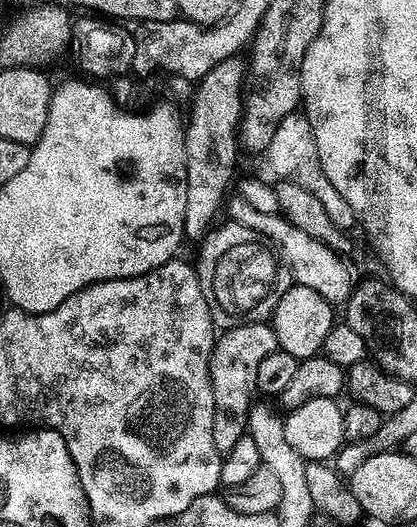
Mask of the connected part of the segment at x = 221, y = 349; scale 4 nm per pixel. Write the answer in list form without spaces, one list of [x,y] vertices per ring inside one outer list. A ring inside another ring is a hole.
[[[237,322],[226,327],[216,337],[213,353],[209,359],[209,373],[215,402],[213,437],[215,438],[215,450],[222,454],[229,453],[234,449],[235,442],[239,442],[239,438],[246,436],[249,427],[249,406],[257,392],[259,366],[263,358],[267,358],[267,354],[278,351],[277,339],[268,323],[241,323],[245,322]]]

